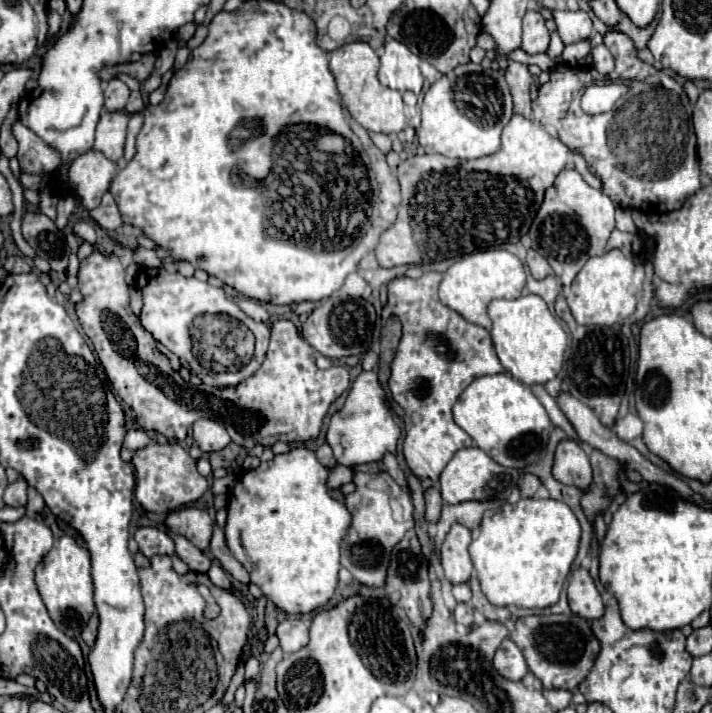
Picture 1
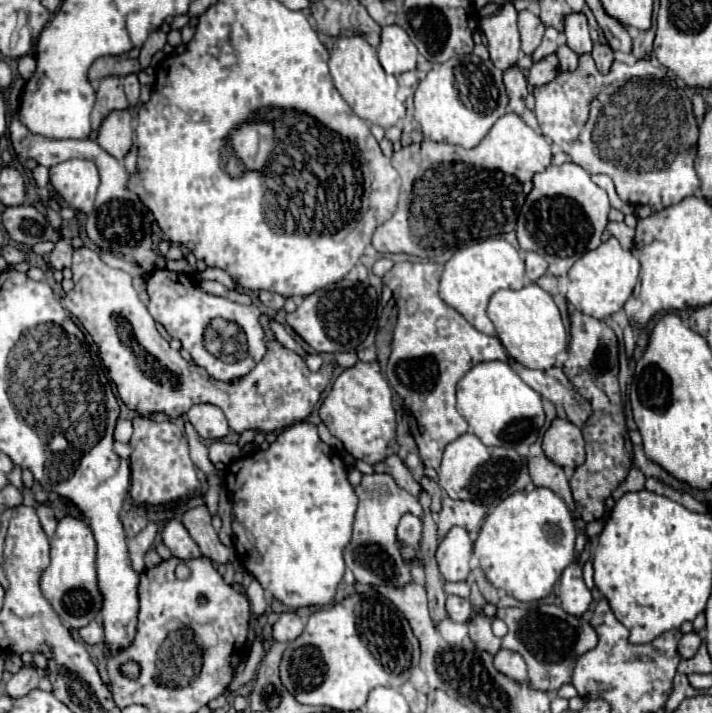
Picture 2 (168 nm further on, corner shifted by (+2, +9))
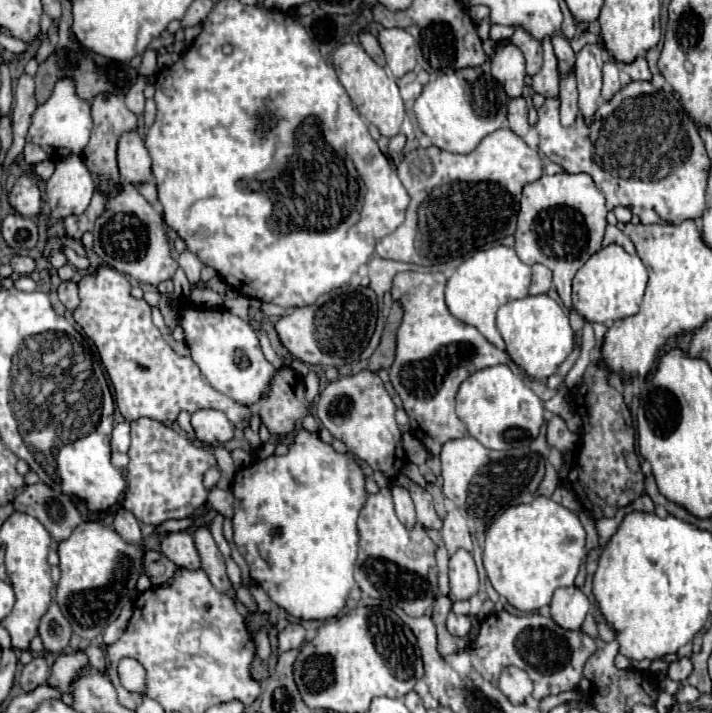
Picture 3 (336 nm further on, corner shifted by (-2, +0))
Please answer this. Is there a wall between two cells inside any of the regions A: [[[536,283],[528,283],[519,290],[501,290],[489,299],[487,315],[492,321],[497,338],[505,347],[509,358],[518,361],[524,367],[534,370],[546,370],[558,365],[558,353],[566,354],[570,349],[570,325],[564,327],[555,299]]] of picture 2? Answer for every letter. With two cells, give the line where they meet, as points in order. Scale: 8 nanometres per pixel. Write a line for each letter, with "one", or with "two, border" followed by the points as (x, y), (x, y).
A: one

